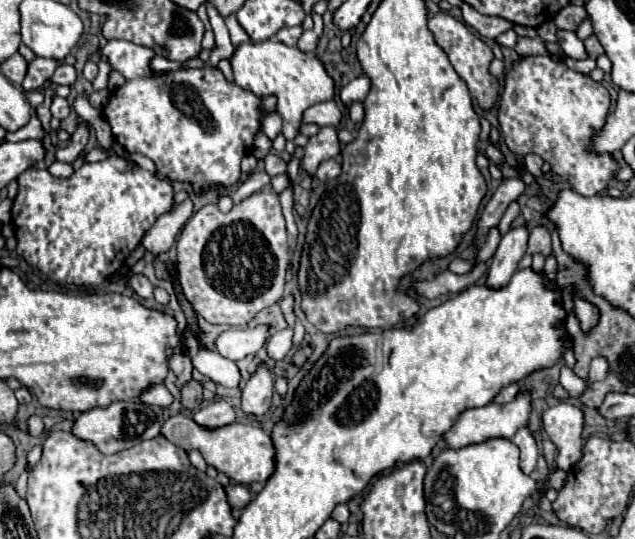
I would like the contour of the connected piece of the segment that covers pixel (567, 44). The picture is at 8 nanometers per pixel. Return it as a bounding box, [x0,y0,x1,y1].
[557,30,587,58]

